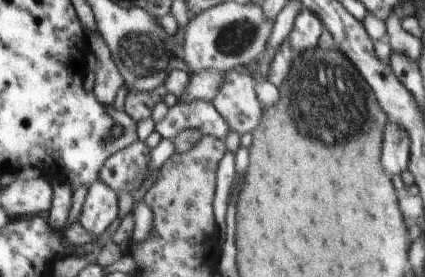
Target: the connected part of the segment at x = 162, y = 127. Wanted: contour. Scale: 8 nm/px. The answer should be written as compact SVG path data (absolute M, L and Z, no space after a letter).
M193 100L193 103L179 102L169 108L166 118L155 124L163 138L173 139L188 128L198 129L203 135L211 135L225 140L229 133L226 119L216 107L205 100Z

